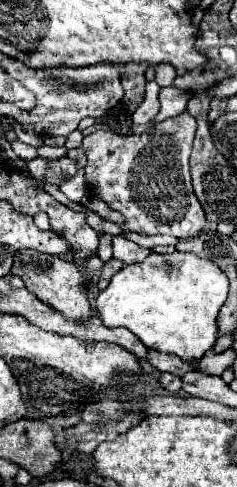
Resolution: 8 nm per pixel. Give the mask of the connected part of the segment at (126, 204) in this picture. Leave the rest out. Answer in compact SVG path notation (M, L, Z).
M182 113L178 117L166 119L162 123L156 123L154 129L150 129L144 135L116 135L116 133L106 133L106 131L94 131L84 137L82 149L86 151L88 163L86 163L86 181L90 191L94 191L96 197L104 199L110 209L120 211L126 217L126 223L122 229L126 231L136 231L142 235L172 235L178 239L190 239L196 237L204 225L206 225L206 215L192 191L192 179L190 179L190 151L192 151L192 141L196 133L196 119L188 113Z

